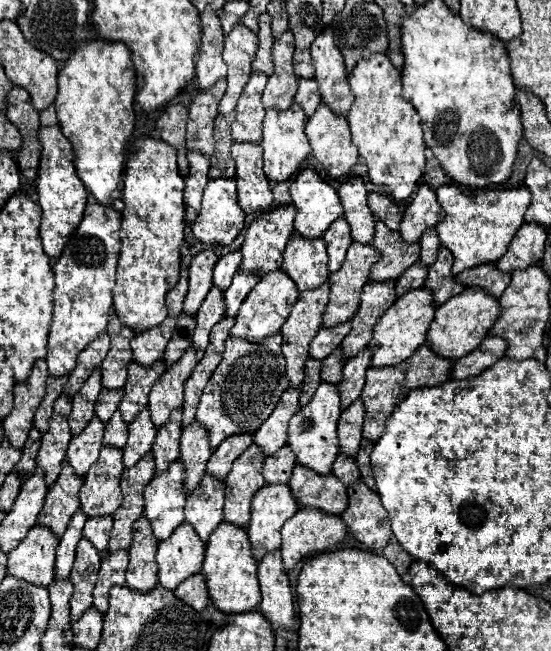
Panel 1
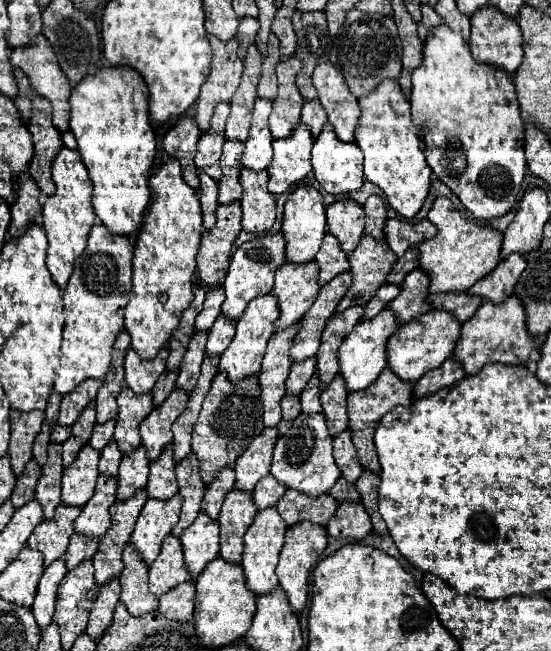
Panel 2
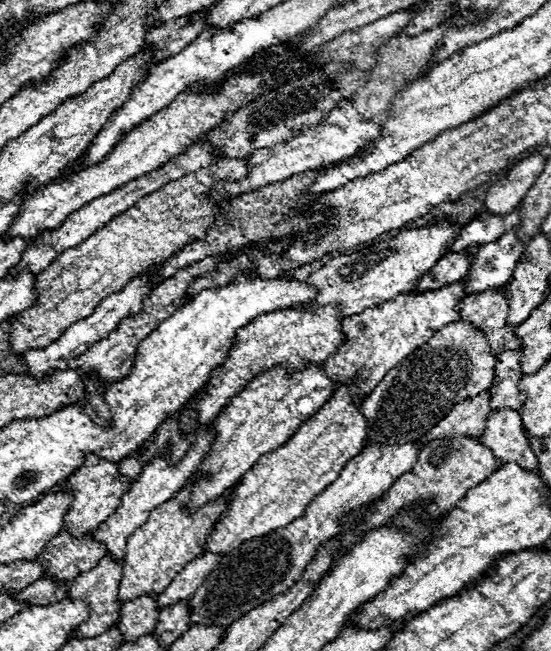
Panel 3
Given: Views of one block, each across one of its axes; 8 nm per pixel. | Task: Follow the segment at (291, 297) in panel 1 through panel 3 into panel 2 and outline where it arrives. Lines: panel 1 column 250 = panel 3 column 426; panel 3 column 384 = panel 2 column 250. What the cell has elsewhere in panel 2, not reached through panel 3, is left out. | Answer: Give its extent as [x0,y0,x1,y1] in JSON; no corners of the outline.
[220,292,280,382]

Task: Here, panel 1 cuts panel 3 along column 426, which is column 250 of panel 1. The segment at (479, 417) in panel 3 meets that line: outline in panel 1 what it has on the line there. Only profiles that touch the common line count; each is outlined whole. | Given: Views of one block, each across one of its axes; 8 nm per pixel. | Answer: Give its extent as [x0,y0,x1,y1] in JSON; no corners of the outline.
[206,434,254,480]

